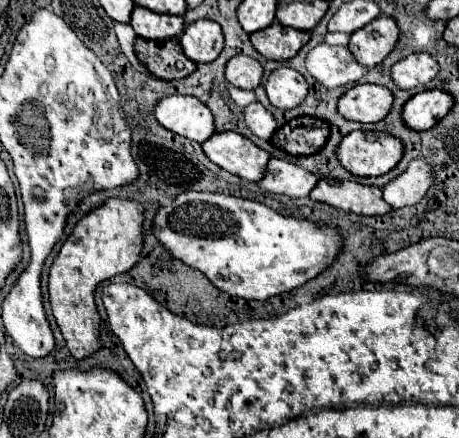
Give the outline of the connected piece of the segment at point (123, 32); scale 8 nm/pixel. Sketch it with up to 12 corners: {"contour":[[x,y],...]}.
{"contour":[[116,23],[118,43],[138,71],[150,75],[134,55],[136,39],[130,23]]}

